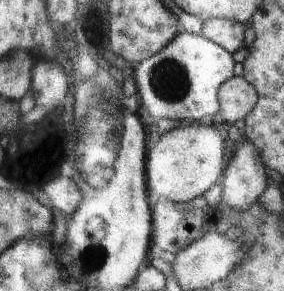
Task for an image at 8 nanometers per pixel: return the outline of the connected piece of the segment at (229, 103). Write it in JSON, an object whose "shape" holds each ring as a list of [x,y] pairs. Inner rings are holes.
{"shape":[[[233,76],[218,90],[220,102],[218,121],[236,123],[237,120],[246,119],[256,107],[257,101],[256,90],[243,77]]]}

